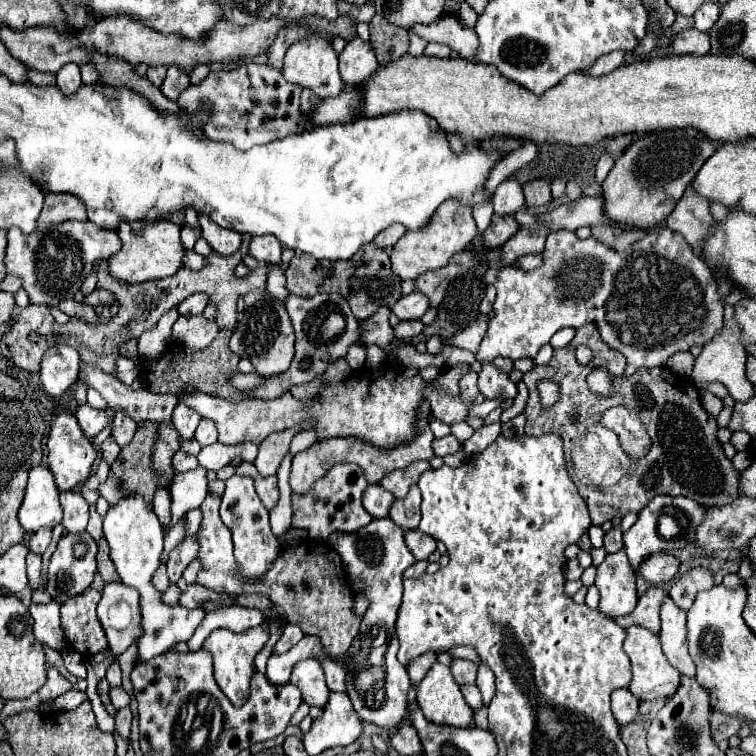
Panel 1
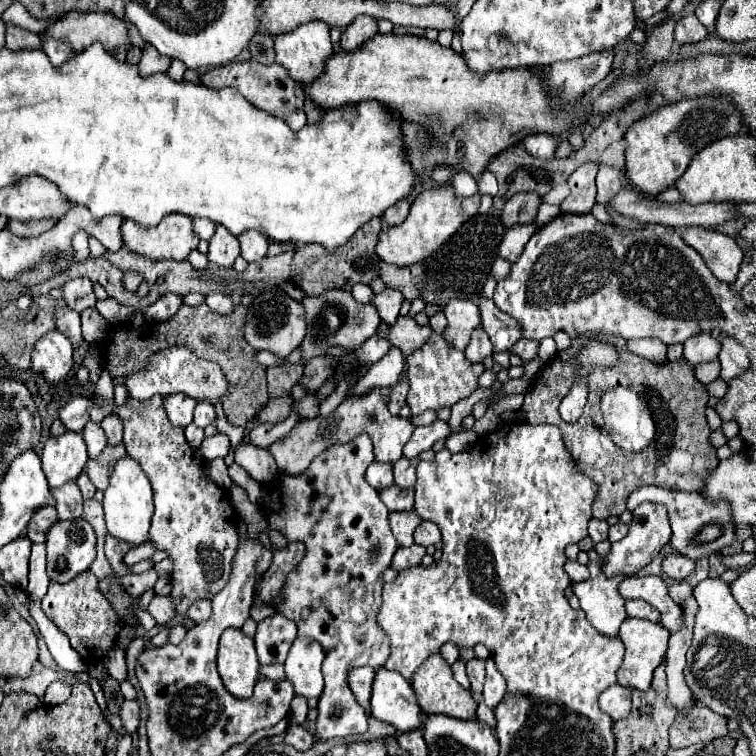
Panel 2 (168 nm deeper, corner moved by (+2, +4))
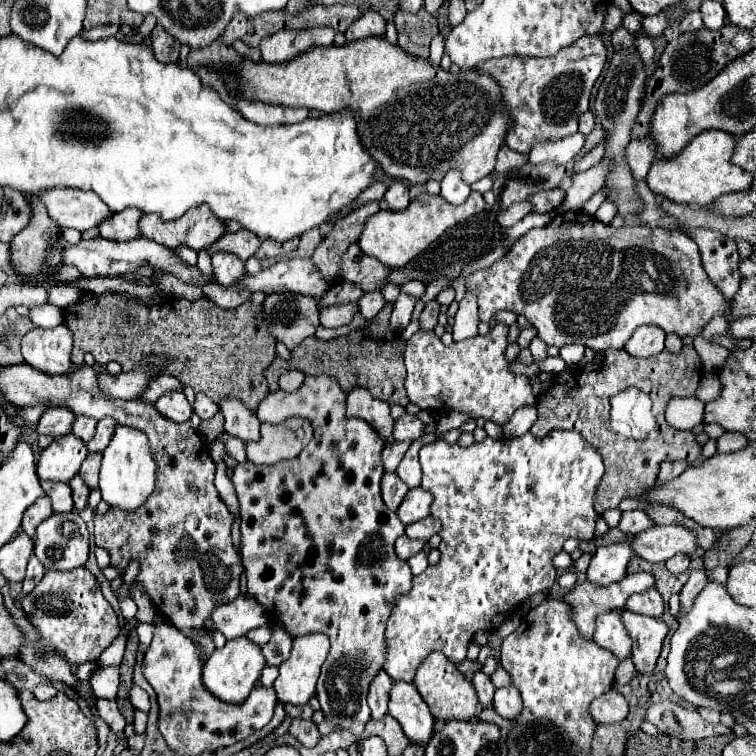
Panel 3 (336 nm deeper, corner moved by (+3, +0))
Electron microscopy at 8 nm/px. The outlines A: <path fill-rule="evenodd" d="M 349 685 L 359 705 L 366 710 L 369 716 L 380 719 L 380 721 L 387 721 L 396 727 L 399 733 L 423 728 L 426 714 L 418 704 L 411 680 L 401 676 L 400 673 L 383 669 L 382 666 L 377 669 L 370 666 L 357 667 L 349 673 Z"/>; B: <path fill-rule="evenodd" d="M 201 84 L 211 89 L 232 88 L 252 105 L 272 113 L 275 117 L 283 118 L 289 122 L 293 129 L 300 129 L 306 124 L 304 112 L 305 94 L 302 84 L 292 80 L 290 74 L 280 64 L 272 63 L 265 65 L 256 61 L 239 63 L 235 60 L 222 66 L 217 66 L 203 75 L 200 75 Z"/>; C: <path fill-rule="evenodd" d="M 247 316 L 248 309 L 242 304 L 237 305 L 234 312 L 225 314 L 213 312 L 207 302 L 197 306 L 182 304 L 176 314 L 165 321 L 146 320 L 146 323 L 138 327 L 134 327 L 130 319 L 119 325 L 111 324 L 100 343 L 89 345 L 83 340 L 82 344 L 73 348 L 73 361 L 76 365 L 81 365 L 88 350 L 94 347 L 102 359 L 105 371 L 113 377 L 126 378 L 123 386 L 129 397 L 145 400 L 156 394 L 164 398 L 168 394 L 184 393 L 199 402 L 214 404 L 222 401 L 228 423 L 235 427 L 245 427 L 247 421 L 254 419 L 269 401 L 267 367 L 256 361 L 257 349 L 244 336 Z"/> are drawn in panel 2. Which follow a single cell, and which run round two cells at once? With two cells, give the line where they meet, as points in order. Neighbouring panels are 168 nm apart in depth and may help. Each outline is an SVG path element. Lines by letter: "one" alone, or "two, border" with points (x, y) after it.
A: two, border (376, 669), (371, 687), (368, 713)
B: one
C: two, border (124, 376), (139, 369), (153, 352), (181, 344), (219, 365), (226, 383), (222, 400)

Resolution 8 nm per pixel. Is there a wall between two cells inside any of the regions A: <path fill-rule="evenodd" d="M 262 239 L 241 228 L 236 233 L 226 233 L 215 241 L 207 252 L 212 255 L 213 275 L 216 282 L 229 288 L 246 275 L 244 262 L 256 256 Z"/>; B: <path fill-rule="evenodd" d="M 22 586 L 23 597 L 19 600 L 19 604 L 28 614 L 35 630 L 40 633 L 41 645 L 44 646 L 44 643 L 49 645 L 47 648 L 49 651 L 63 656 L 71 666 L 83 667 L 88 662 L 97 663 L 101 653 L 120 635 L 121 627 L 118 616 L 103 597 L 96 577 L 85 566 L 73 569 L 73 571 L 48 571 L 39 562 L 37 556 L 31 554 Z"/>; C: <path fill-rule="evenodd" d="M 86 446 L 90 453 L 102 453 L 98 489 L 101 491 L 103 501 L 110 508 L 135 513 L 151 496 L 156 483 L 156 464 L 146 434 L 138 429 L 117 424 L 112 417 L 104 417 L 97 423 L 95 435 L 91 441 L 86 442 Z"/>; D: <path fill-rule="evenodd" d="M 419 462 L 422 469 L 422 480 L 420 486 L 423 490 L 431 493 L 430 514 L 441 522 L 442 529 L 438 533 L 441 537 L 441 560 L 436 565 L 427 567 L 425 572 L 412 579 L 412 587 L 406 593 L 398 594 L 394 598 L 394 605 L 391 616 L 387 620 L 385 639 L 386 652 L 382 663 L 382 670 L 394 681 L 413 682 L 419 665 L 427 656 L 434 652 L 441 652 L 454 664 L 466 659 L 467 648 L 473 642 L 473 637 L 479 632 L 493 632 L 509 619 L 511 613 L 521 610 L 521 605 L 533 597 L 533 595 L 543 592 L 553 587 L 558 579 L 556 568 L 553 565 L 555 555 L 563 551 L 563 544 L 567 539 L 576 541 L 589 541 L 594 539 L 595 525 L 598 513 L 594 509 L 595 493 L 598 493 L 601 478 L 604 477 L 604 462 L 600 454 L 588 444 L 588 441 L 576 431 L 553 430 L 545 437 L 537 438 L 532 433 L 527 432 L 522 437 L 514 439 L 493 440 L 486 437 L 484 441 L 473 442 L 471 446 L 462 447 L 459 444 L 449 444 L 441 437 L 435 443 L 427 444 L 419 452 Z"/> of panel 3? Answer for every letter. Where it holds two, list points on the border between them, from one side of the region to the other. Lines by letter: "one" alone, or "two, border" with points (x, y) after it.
A: two, border (211, 254), (215, 251), (228, 251), (244, 261)
B: two, border (46, 570), (42, 579), (29, 593), (23, 596)
C: two, border (118, 424), (108, 445), (102, 452)
D: one

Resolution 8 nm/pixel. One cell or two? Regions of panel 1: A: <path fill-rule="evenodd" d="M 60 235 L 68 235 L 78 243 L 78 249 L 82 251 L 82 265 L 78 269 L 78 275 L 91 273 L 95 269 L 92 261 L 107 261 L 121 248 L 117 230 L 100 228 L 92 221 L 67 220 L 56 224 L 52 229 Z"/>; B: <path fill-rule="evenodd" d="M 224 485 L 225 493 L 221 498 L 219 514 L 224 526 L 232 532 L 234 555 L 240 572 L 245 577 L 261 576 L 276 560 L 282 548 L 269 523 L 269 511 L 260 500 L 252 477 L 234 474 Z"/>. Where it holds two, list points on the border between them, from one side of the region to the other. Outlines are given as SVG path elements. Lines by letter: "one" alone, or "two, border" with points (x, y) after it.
A: one
B: one

